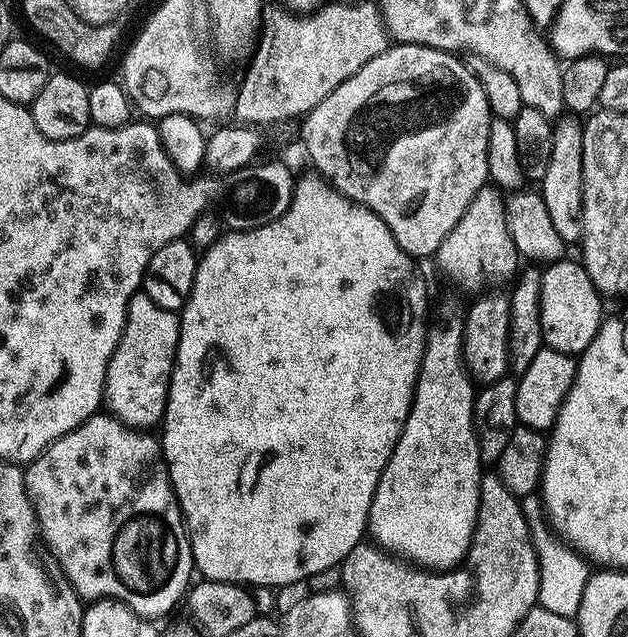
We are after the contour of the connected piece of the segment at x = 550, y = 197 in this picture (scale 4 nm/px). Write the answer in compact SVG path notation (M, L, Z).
M564 115L553 124L554 144L550 150L550 164L546 175L538 183L538 192L546 203L546 211L558 235L566 243L579 242L582 235L582 155L584 154L584 126L576 115Z

